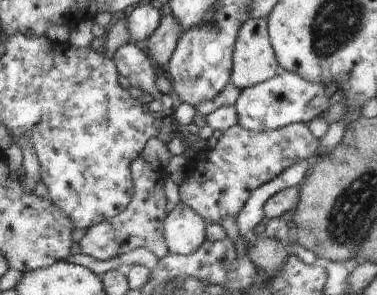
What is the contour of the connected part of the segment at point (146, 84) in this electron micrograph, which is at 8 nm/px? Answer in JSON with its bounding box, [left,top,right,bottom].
[113,43,162,100]

